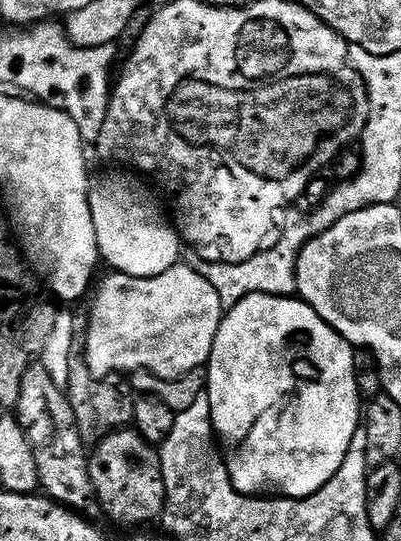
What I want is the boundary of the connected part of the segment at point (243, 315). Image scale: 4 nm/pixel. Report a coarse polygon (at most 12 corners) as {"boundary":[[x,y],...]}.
{"boundary":[[254,294],[209,354],[238,490],[316,489],[359,431],[354,344]]}

